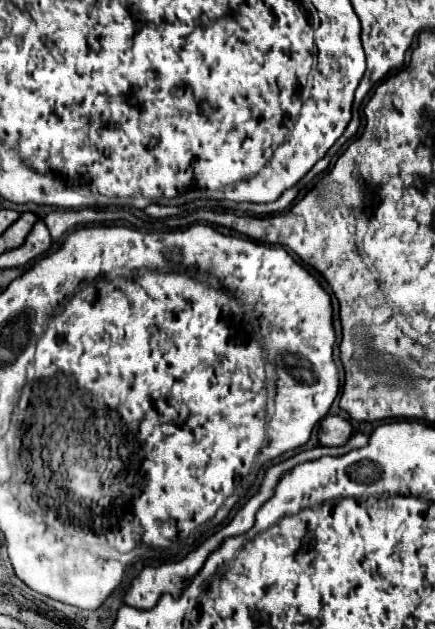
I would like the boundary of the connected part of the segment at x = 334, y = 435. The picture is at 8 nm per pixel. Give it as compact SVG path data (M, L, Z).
M325 416L317 440L321 446L343 446L349 440L351 432L353 432L351 424L341 416Z

